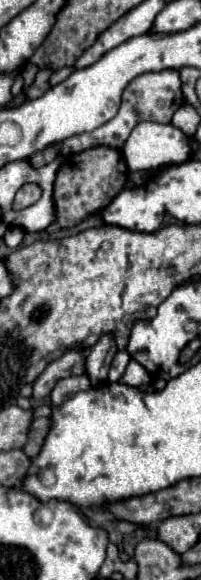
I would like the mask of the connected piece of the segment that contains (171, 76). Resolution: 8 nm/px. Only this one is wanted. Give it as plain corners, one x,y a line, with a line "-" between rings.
162,70
162,72
146,72
136,76
124,90
122,96
122,104
118,114
108,120
106,124
102,124
100,128
92,130
92,132
84,132
72,138
62,140
60,144
54,144
50,148
46,148
44,152
38,152
30,158
30,164
34,168
40,168
48,162
52,162
58,154
62,156
70,156
76,152
82,152
84,148
94,148
94,146
110,146
110,148
122,148
122,144
128,140
132,128
142,122
142,120
152,120
152,122
170,122
174,112
184,104
184,94
182,94
182,84
180,84
180,74
176,70

